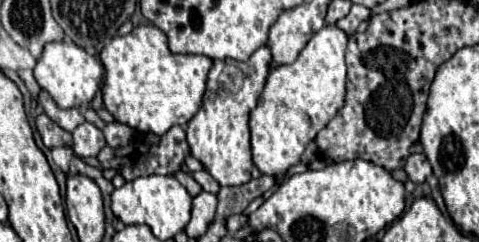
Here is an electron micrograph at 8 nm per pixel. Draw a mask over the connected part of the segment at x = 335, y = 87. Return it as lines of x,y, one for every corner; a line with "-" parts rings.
328,24
310,38
296,62
280,64
270,70
258,106
250,112
252,159
262,174
278,178
290,166
298,164
306,146
344,106
346,44
346,32

